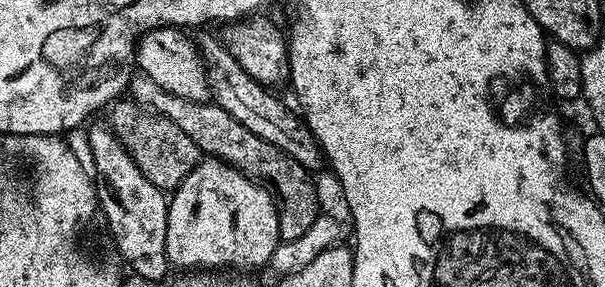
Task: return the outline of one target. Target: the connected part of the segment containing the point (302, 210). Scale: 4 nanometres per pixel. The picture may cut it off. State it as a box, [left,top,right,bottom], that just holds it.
[132,75,320,241]

